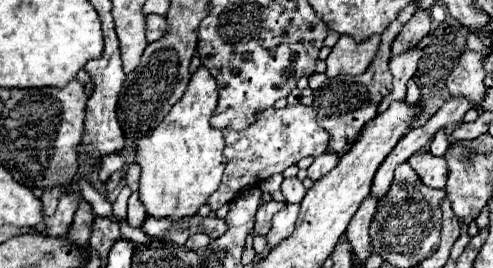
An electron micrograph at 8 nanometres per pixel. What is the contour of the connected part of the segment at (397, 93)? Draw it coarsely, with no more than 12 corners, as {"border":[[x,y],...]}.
{"border":[[410,48],[392,56],[394,88],[380,104],[380,112],[394,100],[404,100],[406,82],[418,68],[422,50]]}

